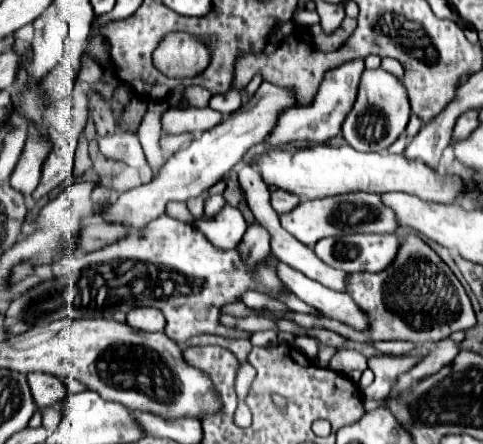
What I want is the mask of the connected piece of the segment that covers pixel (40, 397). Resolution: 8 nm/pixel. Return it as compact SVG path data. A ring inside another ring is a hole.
M27 373L27 381L31 387L33 401L39 409L59 403L67 397L67 389L63 387L61 379L55 379L55 375L47 373Z

